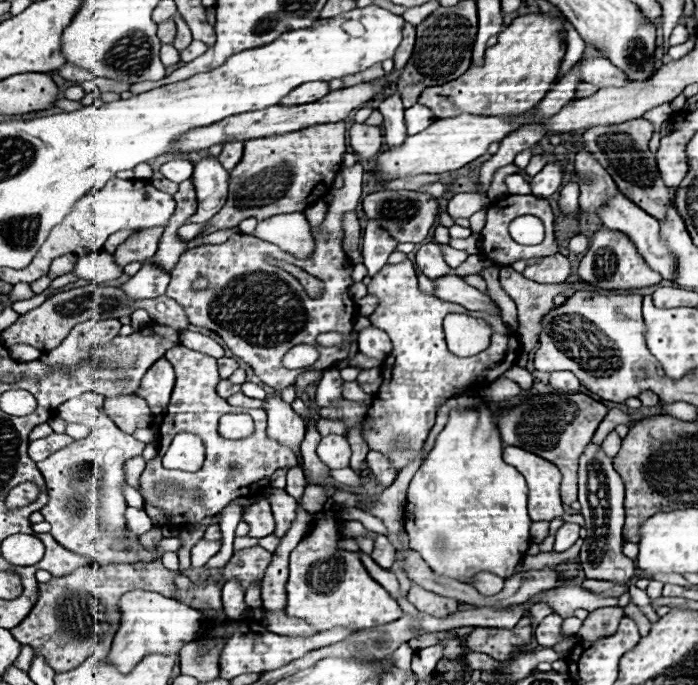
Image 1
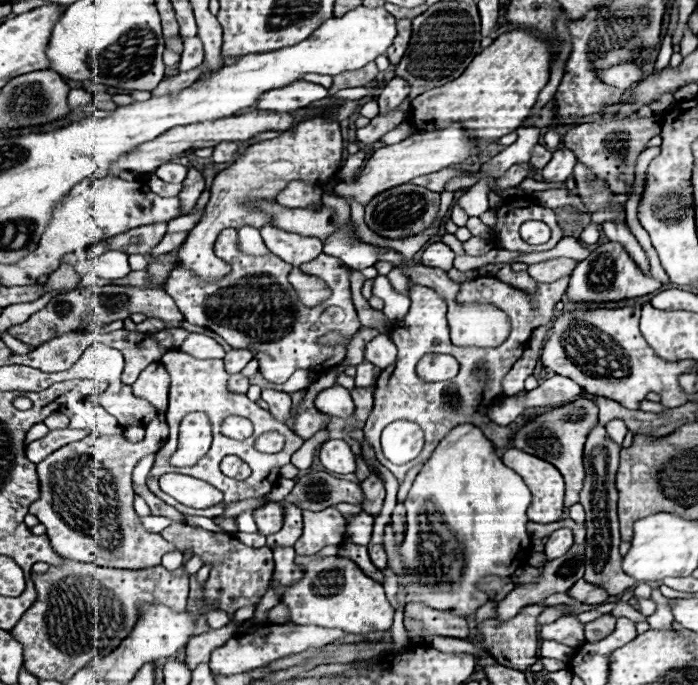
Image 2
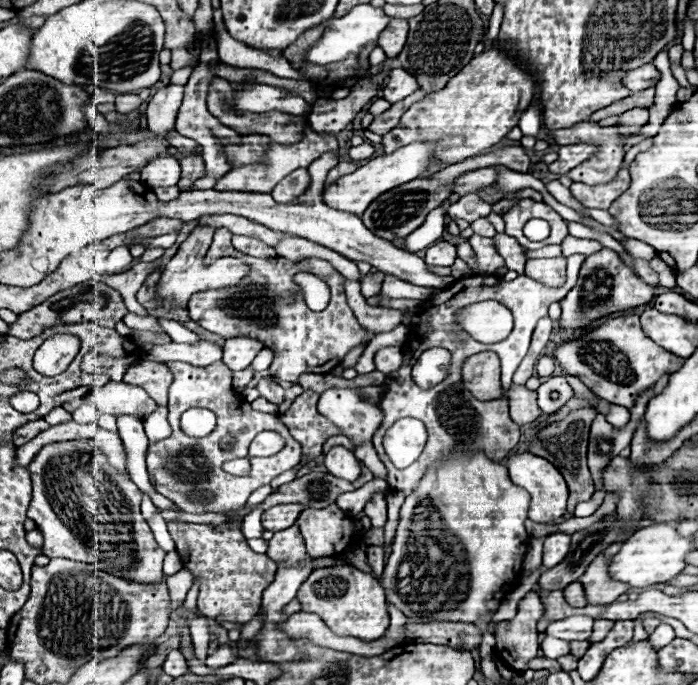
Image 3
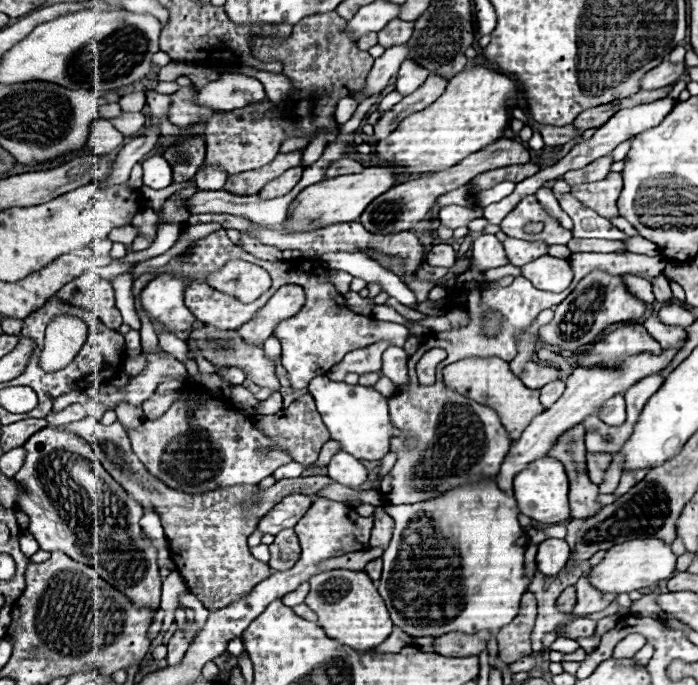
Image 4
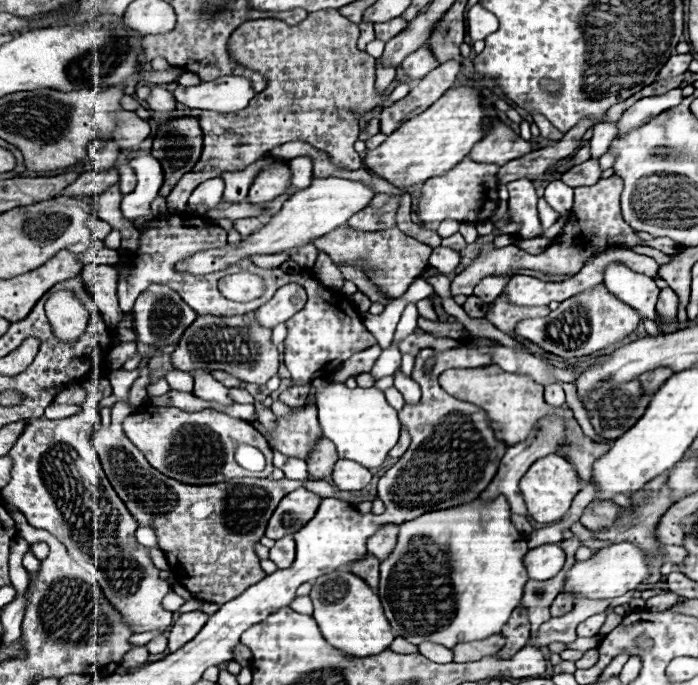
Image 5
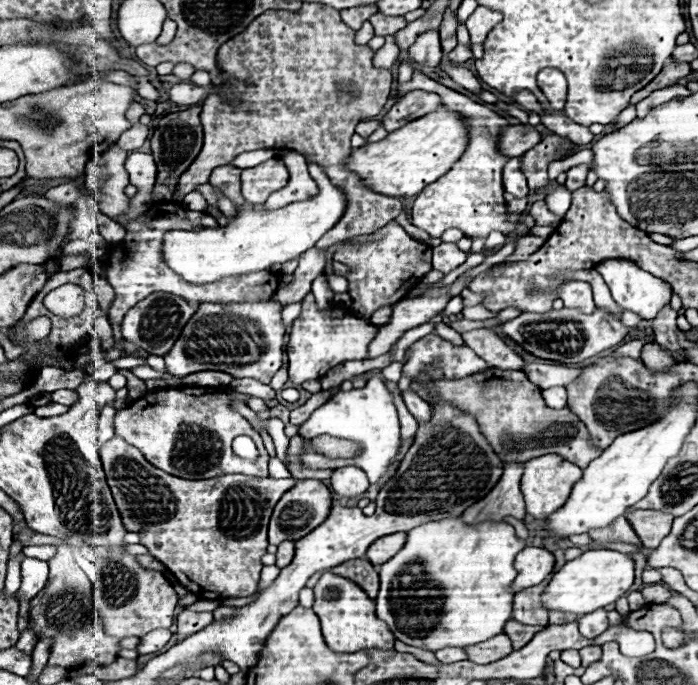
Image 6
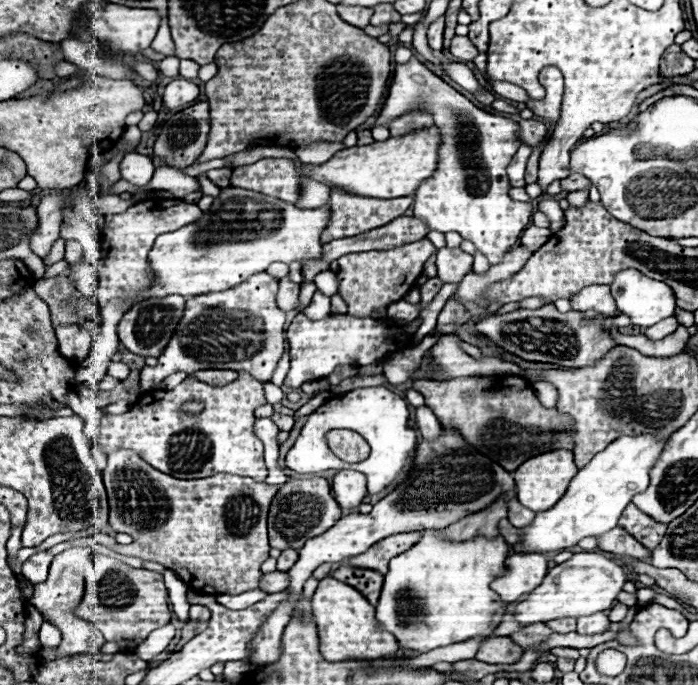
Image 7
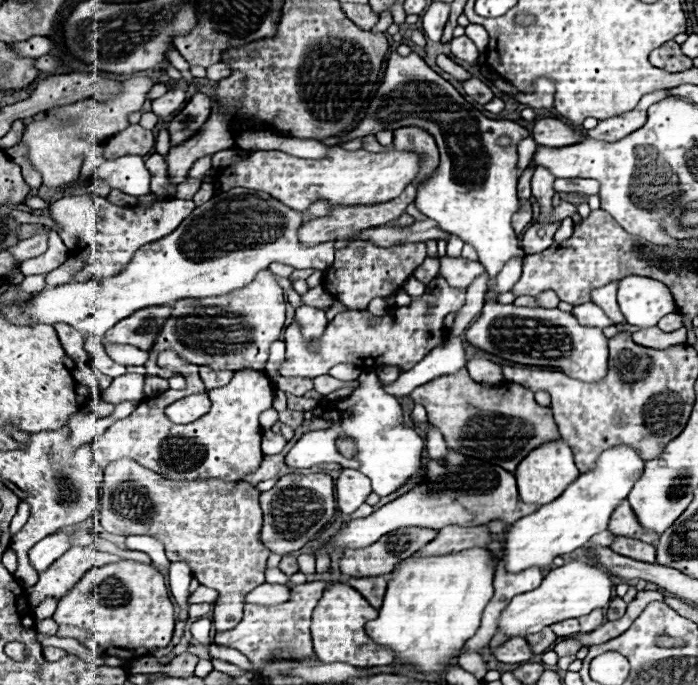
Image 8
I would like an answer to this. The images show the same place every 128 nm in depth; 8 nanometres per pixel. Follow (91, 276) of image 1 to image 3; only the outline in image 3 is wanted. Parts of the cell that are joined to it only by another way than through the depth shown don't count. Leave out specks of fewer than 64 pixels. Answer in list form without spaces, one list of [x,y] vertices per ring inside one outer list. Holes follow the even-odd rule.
[[[114,248],[110,252],[110,256],[106,258],[104,272],[106,274],[118,274],[118,272],[130,268],[130,264],[132,264],[132,256],[130,256],[128,248]]]

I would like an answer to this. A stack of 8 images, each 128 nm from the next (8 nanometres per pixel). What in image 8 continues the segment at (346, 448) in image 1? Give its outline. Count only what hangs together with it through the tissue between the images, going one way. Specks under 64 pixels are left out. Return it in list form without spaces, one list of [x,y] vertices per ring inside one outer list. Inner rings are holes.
[[[342,470],[336,480],[336,500],[342,514],[352,514],[372,492],[370,480],[358,470]]]

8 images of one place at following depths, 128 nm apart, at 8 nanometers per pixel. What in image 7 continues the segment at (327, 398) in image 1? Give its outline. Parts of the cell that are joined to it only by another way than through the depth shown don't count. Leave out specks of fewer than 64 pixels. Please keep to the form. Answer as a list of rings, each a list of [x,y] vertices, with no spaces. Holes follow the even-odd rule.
[[[372,386],[350,390],[338,398],[328,400],[316,412],[312,412],[294,444],[294,448],[286,456],[286,468],[298,474],[316,474],[324,470],[342,470],[342,468],[356,468],[368,476],[368,492],[378,494],[382,492],[402,470],[406,458],[410,458],[416,450],[416,432],[408,428],[408,404],[394,392],[384,386]],[[334,428],[346,428],[362,434],[370,444],[372,452],[366,460],[358,464],[348,464],[328,452],[326,432]]]

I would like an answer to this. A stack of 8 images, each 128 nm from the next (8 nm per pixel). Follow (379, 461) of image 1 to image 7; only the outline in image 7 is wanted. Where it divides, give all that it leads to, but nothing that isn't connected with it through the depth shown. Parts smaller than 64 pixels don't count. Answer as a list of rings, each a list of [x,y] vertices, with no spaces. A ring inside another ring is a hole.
[[[402,532],[396,536],[388,536],[380,542],[376,542],[368,552],[360,556],[352,556],[348,562],[356,568],[368,568],[386,574],[388,572],[388,562],[398,556],[400,552],[406,552],[420,540],[420,532]]]

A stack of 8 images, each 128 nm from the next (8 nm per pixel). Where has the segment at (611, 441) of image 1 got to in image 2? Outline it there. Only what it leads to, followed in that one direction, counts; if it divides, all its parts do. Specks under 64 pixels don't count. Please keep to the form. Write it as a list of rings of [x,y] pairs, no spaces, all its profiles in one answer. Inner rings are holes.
[[[612,420],[608,426],[606,426],[606,432],[608,432],[608,438],[614,440],[616,444],[622,444],[624,440],[624,434],[626,434],[626,424],[622,420]]]

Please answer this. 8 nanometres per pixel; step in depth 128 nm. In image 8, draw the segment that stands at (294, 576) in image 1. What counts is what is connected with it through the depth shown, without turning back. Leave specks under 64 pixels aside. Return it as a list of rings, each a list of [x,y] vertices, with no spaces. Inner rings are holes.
[[[330,584],[322,598],[318,600],[312,616],[312,642],[316,656],[324,662],[346,662],[360,668],[370,666],[388,666],[394,662],[394,652],[390,648],[384,648],[364,632],[364,624],[368,620],[374,620],[378,616],[378,610],[372,608],[354,588],[348,584]]]

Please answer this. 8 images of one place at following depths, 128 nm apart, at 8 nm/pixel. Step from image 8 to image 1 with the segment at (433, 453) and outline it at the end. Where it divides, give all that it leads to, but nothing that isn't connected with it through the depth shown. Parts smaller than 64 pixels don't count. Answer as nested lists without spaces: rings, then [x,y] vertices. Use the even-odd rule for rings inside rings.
[[[368,326],[358,332],[358,348],[362,354],[378,358],[378,360],[384,360],[392,352],[392,344],[390,344],[388,334],[380,328],[374,328],[374,326]]]

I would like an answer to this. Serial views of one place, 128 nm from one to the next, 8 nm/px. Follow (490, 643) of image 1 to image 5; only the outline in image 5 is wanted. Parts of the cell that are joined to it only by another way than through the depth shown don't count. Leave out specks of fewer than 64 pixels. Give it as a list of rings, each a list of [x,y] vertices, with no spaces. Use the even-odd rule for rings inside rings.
[[[518,606],[516,612],[512,612],[510,620],[504,624],[500,634],[506,638],[506,644],[496,654],[496,658],[508,660],[528,644],[528,640],[530,640],[530,620],[528,620],[526,606]]]

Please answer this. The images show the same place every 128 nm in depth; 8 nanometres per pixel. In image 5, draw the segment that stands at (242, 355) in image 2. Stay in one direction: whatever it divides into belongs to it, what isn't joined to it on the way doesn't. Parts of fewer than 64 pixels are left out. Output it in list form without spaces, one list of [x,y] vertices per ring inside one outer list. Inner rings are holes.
[[[292,282],[282,286],[268,304],[254,310],[254,318],[262,328],[274,328],[280,322],[286,322],[292,314],[300,312],[304,304],[306,304],[306,292],[302,290],[300,284]]]

